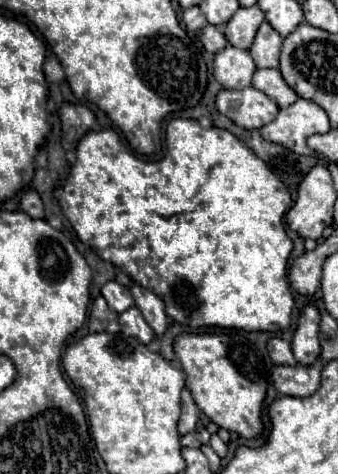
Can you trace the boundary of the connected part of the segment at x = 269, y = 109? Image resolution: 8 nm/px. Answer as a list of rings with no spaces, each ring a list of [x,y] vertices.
[[[255,88],[221,90],[217,96],[217,110],[231,118],[237,126],[253,130],[275,120],[279,108],[263,92]]]

